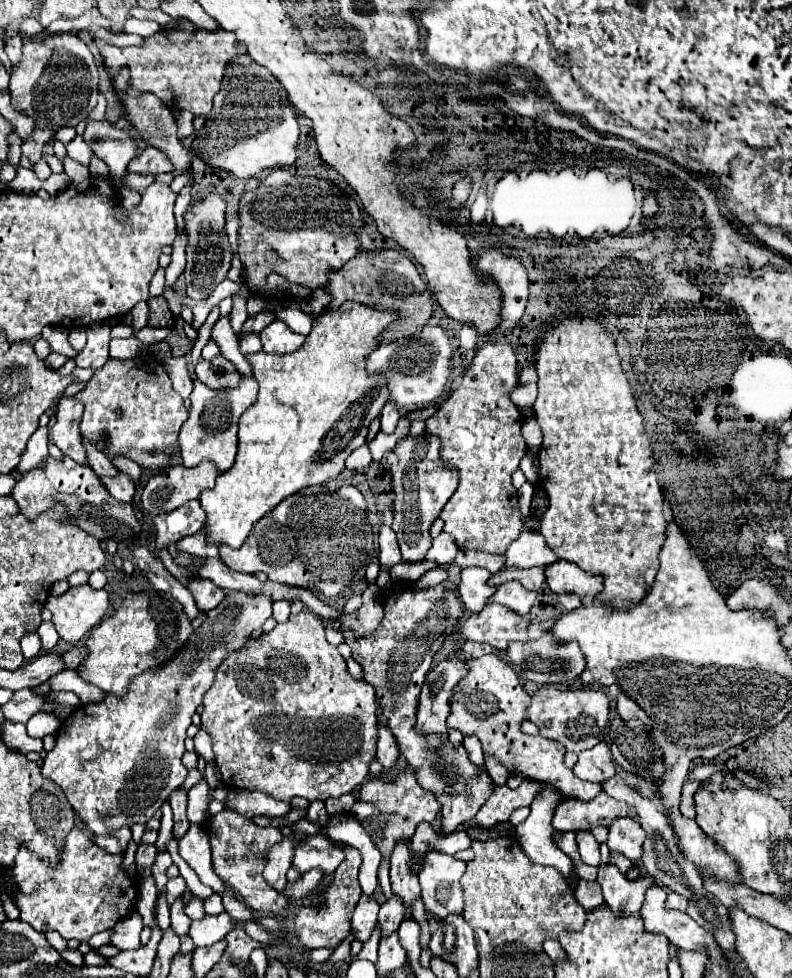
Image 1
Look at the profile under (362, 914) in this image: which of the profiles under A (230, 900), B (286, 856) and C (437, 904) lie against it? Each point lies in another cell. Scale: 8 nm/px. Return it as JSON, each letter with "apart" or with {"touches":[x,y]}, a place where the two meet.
{"A":"apart","B":"apart","C":"apart"}

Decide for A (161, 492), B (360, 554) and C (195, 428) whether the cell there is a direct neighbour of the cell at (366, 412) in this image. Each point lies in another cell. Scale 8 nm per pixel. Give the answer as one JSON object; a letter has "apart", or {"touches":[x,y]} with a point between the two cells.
{"A":{"touches":[209,488]},"B":{"touches":[267,513]},"C":{"touches":[237,423]}}

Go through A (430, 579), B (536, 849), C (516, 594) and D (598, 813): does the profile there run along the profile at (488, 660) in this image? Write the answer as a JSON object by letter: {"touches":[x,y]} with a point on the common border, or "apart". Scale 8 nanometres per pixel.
{"A":"apart","B":{"touches":[554,789]},"C":"apart","D":{"touches":[581,799]}}

